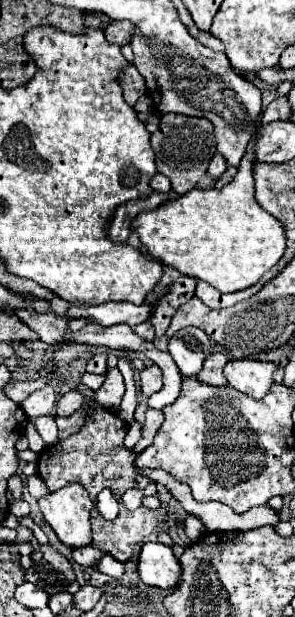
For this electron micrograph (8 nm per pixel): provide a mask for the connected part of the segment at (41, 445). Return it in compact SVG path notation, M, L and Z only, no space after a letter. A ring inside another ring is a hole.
M27 423L26 428L24 429L24 435L28 440L30 450L41 453L41 451L46 448L46 444L42 440L33 423Z

